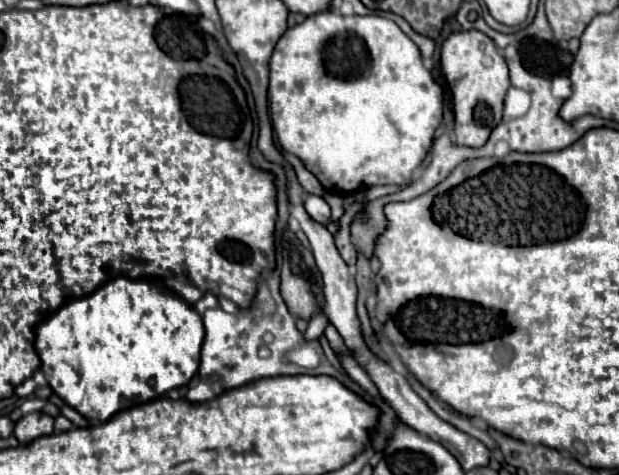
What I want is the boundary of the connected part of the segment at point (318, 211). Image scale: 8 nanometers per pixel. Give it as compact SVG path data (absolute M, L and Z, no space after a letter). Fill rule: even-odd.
M306 195L304 207L308 211L308 215L320 223L328 223L330 221L330 205L324 201L324 197L320 195Z

